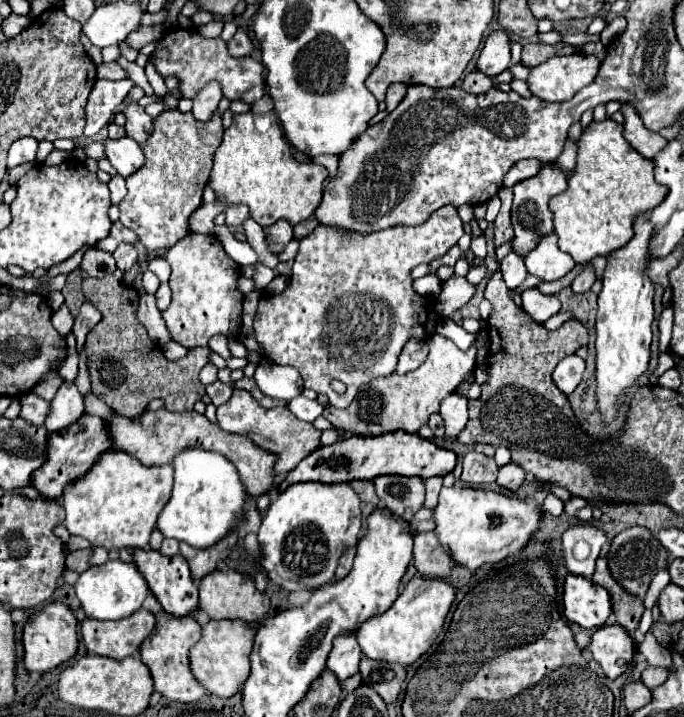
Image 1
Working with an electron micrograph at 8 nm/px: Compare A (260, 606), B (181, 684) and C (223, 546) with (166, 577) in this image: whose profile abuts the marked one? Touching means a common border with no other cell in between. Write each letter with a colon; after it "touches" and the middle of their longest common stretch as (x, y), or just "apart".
A: touches (198, 594)
B: touches (174, 614)
C: touches (188, 567)

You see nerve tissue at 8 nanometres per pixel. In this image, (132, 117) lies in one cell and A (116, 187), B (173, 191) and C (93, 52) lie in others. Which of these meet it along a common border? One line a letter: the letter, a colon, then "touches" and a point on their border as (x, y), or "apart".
A: apart
B: touches (149, 133)
C: apart

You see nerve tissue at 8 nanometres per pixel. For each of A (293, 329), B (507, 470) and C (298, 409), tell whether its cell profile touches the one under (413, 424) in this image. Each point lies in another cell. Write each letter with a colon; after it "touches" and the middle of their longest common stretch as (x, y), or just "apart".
A: touches (336, 406)
B: apart
C: touches (321, 406)

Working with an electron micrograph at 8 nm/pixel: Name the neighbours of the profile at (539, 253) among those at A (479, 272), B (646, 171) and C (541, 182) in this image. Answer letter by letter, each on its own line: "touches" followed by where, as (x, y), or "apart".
A: apart
B: touches (562, 250)
C: touches (537, 243)

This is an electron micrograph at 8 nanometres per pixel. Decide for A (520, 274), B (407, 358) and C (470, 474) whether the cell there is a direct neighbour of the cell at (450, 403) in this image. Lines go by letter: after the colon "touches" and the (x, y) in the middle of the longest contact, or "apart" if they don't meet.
A: apart
B: apart
C: apart

